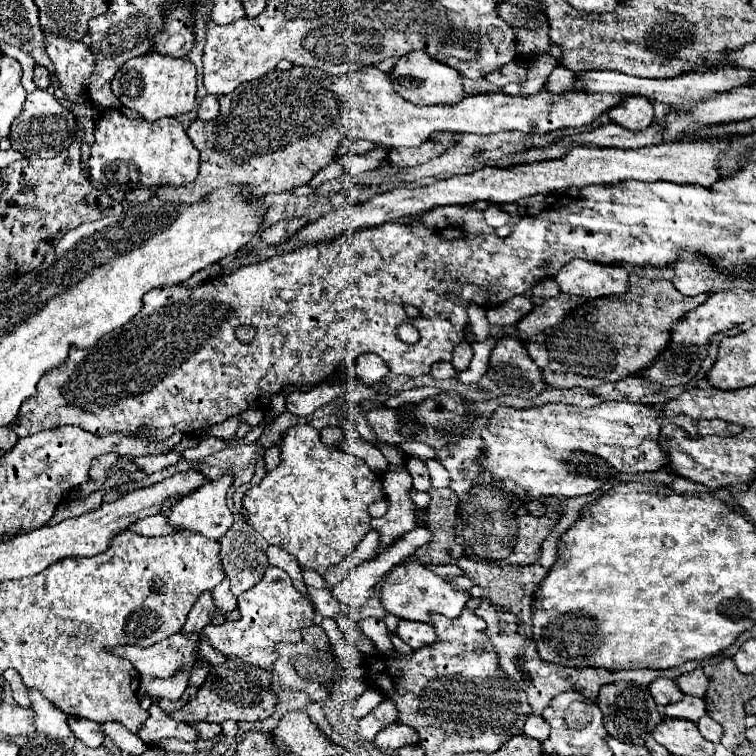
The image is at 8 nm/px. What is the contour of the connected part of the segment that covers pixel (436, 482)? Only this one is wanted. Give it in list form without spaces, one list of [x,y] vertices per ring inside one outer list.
[[[426,460],[426,466],[428,466],[428,472],[430,472],[430,484],[432,484],[432,488],[444,488],[444,486],[448,486],[450,476],[448,476],[448,472],[444,470],[444,466],[440,462]]]

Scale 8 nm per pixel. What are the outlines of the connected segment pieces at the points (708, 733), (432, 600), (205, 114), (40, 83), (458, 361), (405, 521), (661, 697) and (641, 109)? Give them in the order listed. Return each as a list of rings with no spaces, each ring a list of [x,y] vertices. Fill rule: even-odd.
[[[708,714],[698,720],[698,728],[700,728],[700,732],[702,732],[702,736],[706,740],[710,740],[714,744],[720,742],[720,738],[722,738],[722,726],[716,720],[712,720]]]
[[[406,560],[396,568],[392,568],[386,576],[386,584],[382,586],[382,604],[388,612],[396,614],[398,618],[420,620],[420,622],[428,622],[430,612],[456,618],[464,610],[468,598],[470,596],[466,592],[454,590],[442,576],[436,576],[424,564],[418,564],[414,560]]]
[[[206,96],[202,102],[200,102],[200,118],[202,120],[214,120],[218,118],[220,114],[220,102],[216,96]]]
[[[34,66],[34,82],[36,82],[38,88],[48,90],[48,88],[50,88],[50,76],[48,76],[48,70],[46,70],[46,68],[40,68],[40,66]]]
[[[464,340],[464,342],[460,342],[454,348],[454,352],[452,352],[452,364],[460,372],[460,370],[466,370],[468,368],[470,360],[472,360],[472,344]]]
[[[392,464],[382,476],[382,486],[390,500],[390,508],[386,516],[372,520],[372,528],[380,532],[380,550],[416,528],[414,502],[410,500],[412,474],[408,472],[406,464]]]
[[[656,678],[650,686],[650,692],[652,692],[652,698],[658,706],[668,706],[672,702],[678,702],[682,700],[682,692],[678,690],[676,682],[674,680],[668,680],[668,678]]]
[[[632,96],[608,110],[608,118],[628,130],[644,130],[654,122],[654,110],[648,98]]]

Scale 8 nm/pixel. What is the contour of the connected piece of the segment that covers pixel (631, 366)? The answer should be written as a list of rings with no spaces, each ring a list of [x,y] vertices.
[[[630,272],[628,290],[622,296],[602,296],[574,308],[558,326],[546,330],[546,340],[558,340],[558,360],[550,360],[542,370],[548,388],[596,388],[640,374],[670,346],[672,326],[690,310],[698,308],[710,294],[682,296],[670,280],[640,278]]]

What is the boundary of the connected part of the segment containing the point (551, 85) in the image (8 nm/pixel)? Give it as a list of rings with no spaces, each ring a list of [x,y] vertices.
[[[556,66],[546,82],[548,90],[552,92],[568,92],[568,90],[574,90],[572,86],[572,80],[574,80],[574,72],[562,68],[562,66]]]

